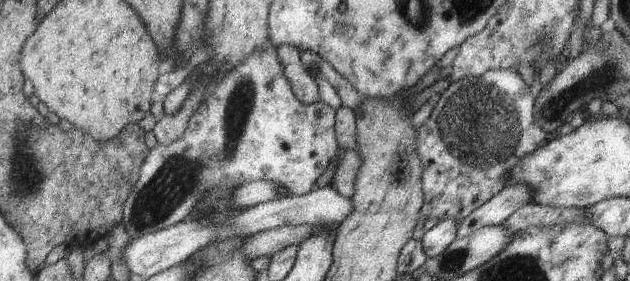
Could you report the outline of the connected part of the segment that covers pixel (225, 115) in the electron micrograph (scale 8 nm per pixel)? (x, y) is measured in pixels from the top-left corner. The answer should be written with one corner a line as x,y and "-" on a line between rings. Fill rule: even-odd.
267,45
267,47
261,47
261,49
253,51
241,65
237,65
235,69
231,69
229,73
225,73
223,79
215,85
215,89
206,93
203,103
200,103
197,110
191,115
183,137
177,139
177,141
173,141
173,143
169,143
169,145
158,143
155,148
149,150
149,155
145,157
145,161
143,161
143,165
141,165
139,179
132,187
129,197
127,197
123,204
122,224
127,228
129,237
136,238
139,237
139,235
155,233
185,220
186,217
195,210
195,205
205,197
205,193
211,191
213,187
227,187
229,183
241,185
241,183
255,180
274,180
287,188
290,194
306,194
314,188
317,179
321,177
321,174
327,169
331,159
337,155
337,151
340,149
336,136
336,109
325,104
325,102
320,99
312,104
301,103
301,101
293,95
291,85
289,85
289,81
287,81
287,77
285,77
285,73
283,73
283,67
281,61
277,59
276,46

